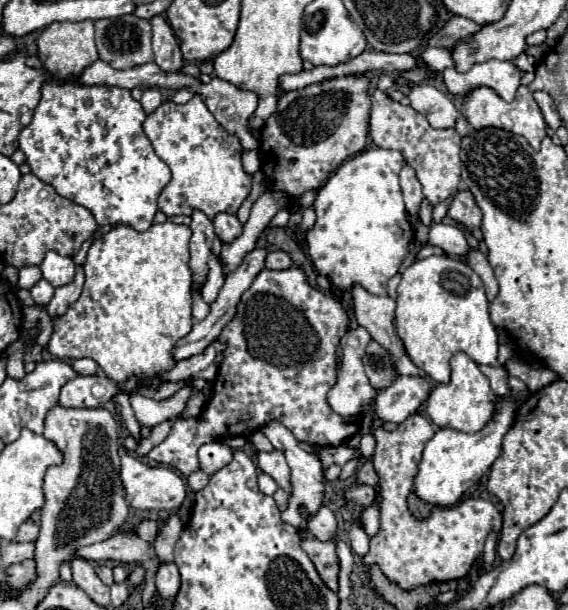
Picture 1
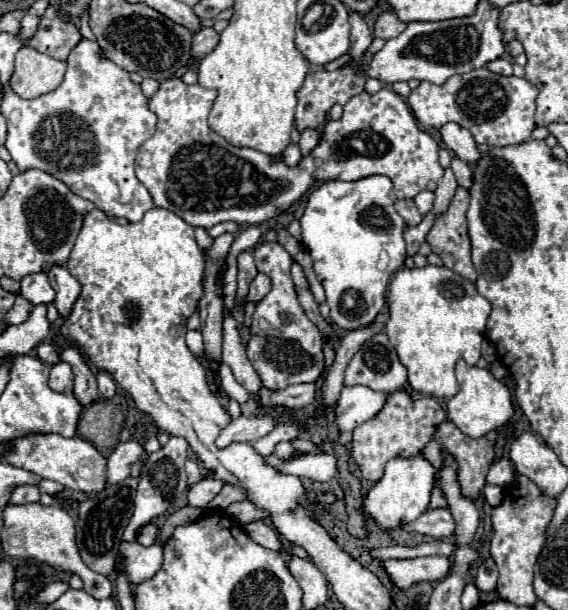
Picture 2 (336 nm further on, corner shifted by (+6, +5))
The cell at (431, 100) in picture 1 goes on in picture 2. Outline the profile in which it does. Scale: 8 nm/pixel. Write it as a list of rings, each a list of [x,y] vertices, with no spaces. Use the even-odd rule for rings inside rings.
[[[446,123],[440,129],[440,137],[446,143],[446,147],[452,149],[454,155],[460,157],[462,161],[466,161],[468,165],[474,165],[482,157],[482,153],[478,151],[478,145],[474,141],[474,137],[470,137],[470,131],[462,129],[456,123]]]

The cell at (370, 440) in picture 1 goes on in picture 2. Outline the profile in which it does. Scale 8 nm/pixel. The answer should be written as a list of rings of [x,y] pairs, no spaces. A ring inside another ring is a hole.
[[[306,453],[294,461],[284,463],[278,467],[282,473],[292,473],[298,477],[308,477],[314,481],[330,481],[336,473],[336,457],[330,453]]]

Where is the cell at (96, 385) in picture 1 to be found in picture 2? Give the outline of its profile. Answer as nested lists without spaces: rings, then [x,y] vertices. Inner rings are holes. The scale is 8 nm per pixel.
[[[64,361],[52,365],[52,371],[50,371],[50,389],[58,391],[58,393],[70,395],[72,387],[74,387],[72,367],[68,363],[64,363]]]

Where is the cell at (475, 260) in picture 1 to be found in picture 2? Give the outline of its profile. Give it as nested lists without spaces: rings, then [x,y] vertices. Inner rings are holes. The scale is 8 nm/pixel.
[[[456,187],[456,193],[450,201],[450,207],[436,217],[432,229],[426,235],[426,243],[444,261],[444,265],[448,269],[454,269],[458,275],[466,277],[468,281],[476,281],[476,269],[474,269],[472,259],[470,259],[470,237],[468,237],[468,227],[466,227],[468,203],[470,203],[470,191],[464,187]]]

